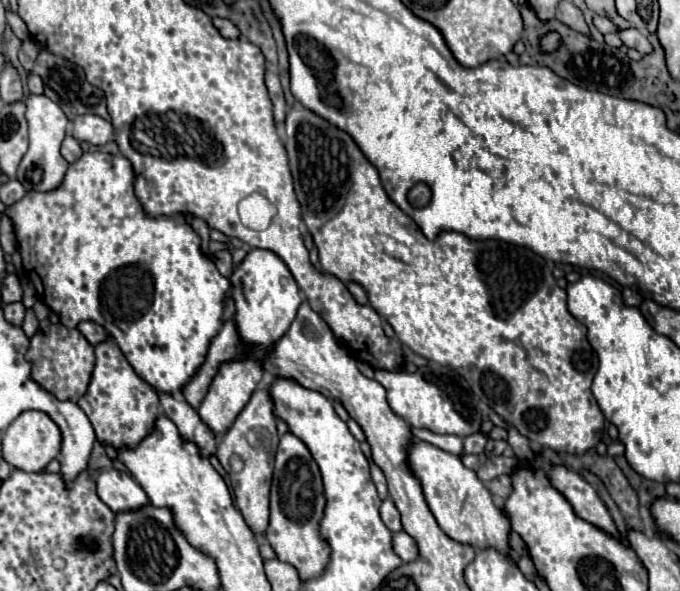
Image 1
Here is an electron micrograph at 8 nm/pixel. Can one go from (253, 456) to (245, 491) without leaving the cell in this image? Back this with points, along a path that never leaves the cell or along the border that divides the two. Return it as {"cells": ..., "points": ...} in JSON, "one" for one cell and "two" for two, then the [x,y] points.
{"cells":"one","points":[[248,474]]}

